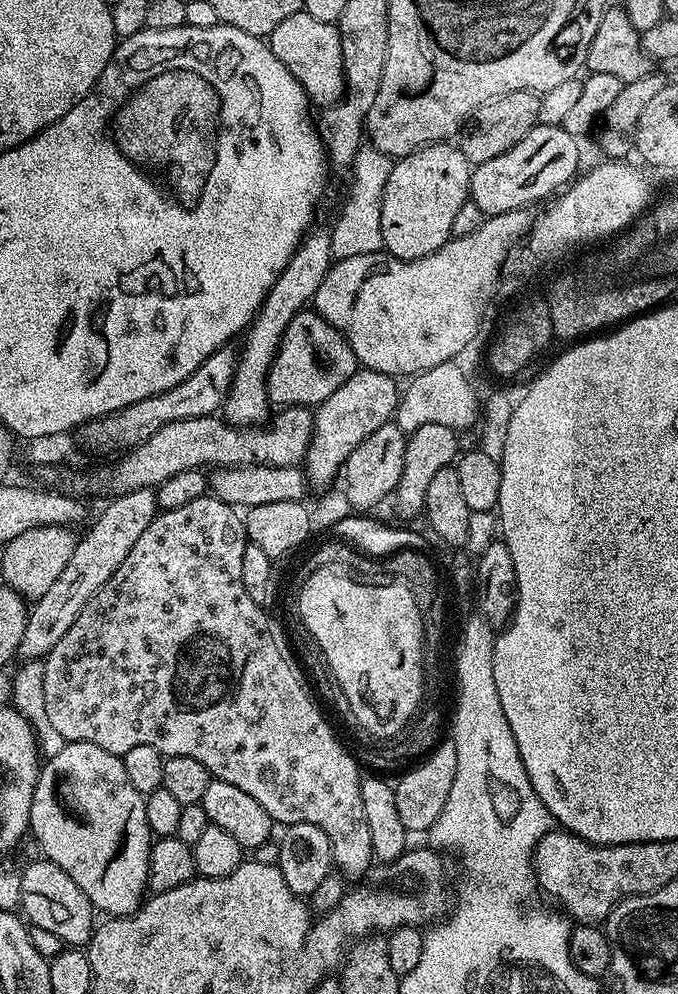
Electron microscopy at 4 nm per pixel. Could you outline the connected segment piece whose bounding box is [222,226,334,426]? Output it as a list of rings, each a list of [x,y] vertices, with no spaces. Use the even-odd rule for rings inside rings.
[[[312,226],[300,239],[300,245],[294,250],[290,262],[278,274],[274,286],[261,302],[256,317],[243,333],[244,345],[239,345],[236,358],[236,373],[228,391],[228,400],[224,403],[222,416],[227,423],[237,426],[260,426],[269,419],[270,401],[268,398],[268,367],[274,362],[280,349],[280,335],[290,326],[290,318],[305,311],[316,297],[322,278],[332,269],[332,233],[327,227]]]

